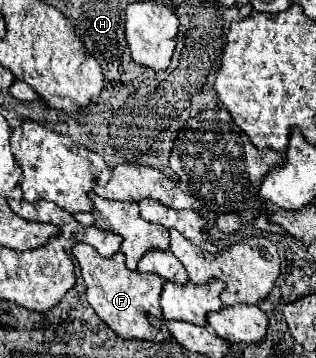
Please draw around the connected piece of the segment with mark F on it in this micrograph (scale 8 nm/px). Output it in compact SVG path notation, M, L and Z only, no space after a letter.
M76 243L72 247L72 255L80 263L82 277L86 283L86 299L96 311L96 315L120 337L126 339L142 339L142 341L164 341L170 335L164 325L152 325L148 315L160 319L160 303L158 297L162 293L162 281L156 273L138 273L130 271L124 265L124 253L116 253L112 257L100 257L94 247Z

